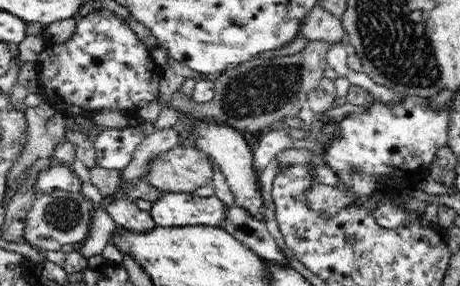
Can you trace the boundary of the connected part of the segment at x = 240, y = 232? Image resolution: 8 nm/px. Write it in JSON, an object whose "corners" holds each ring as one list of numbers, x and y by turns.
{"corners":[[232,205,228,206,227,221,223,228,227,233,233,234,233,237,244,242,249,249,255,250,265,260,291,268,265,223,257,221,257,218,253,218,247,211]]}

